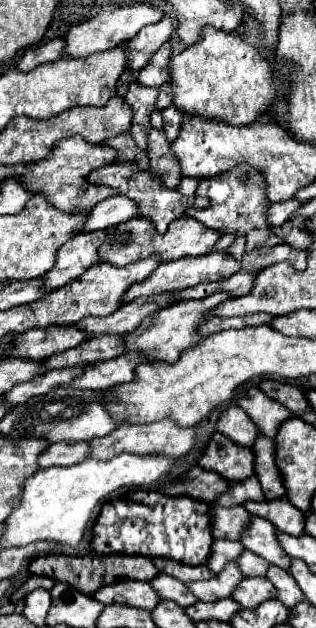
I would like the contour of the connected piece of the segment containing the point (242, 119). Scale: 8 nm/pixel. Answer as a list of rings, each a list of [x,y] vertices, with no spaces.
[[[205,27],[203,41],[171,57],[169,67],[173,105],[189,115],[225,121],[229,125],[249,125],[269,109],[271,97],[275,95],[271,63],[255,53],[255,49],[239,35],[217,31],[213,27]]]

